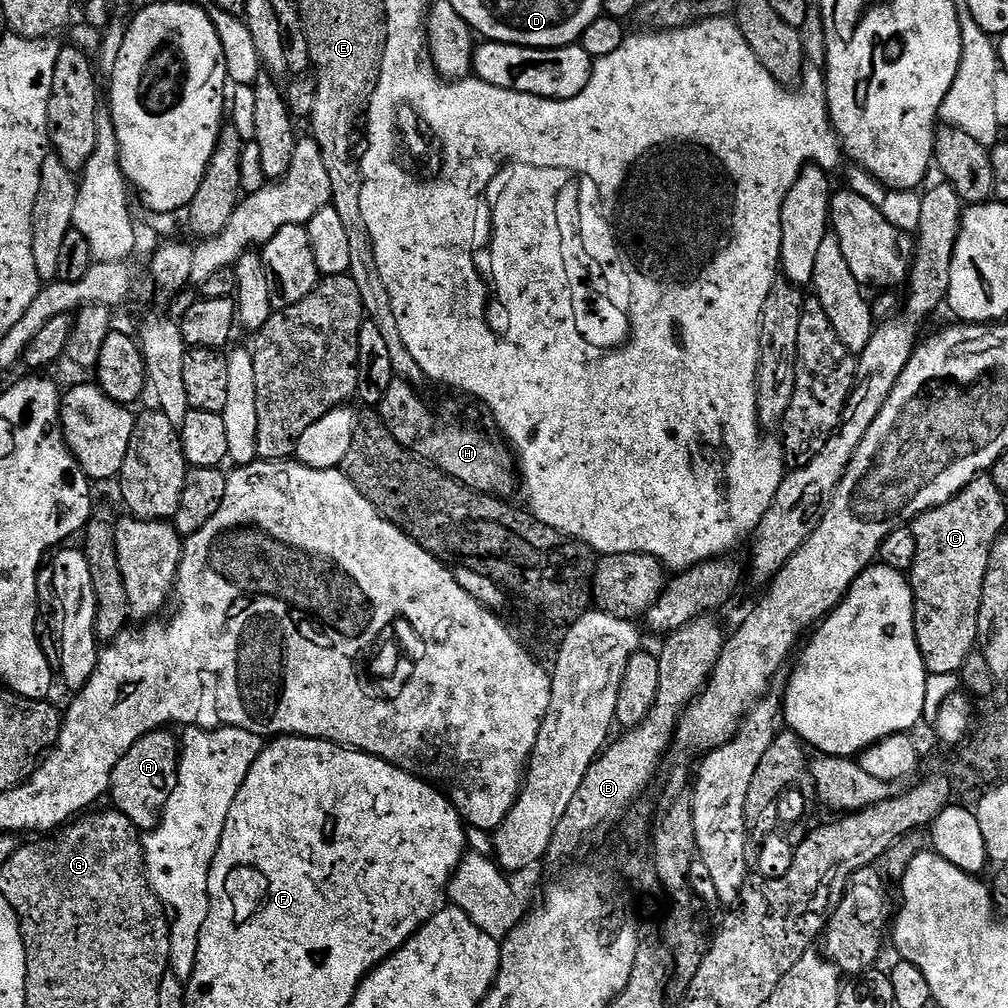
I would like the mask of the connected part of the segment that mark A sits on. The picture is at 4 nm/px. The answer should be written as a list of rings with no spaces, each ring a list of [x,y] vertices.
[[[168,730],[147,732],[114,766],[110,800],[113,800],[115,811],[123,812],[134,827],[151,830],[160,825],[160,815],[164,812],[166,802],[170,802],[170,794],[174,794],[176,785],[176,769],[180,758],[181,745]]]

